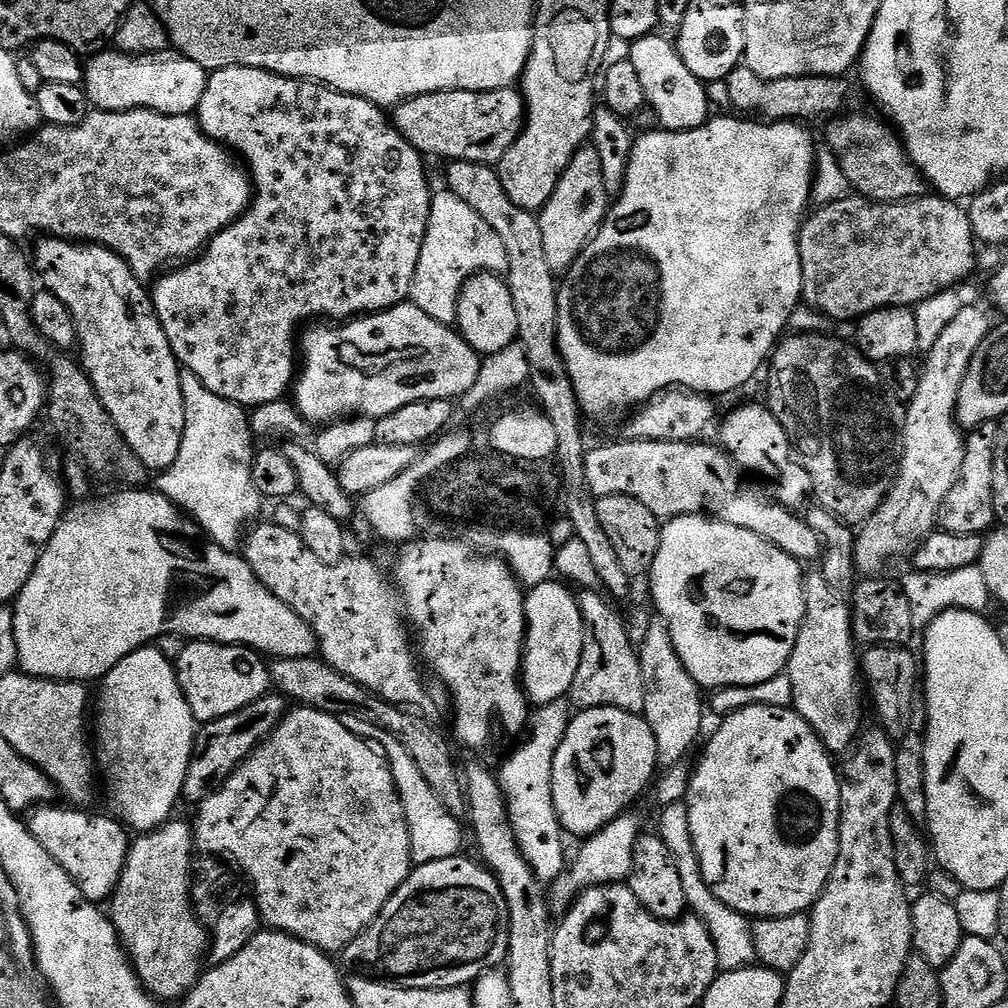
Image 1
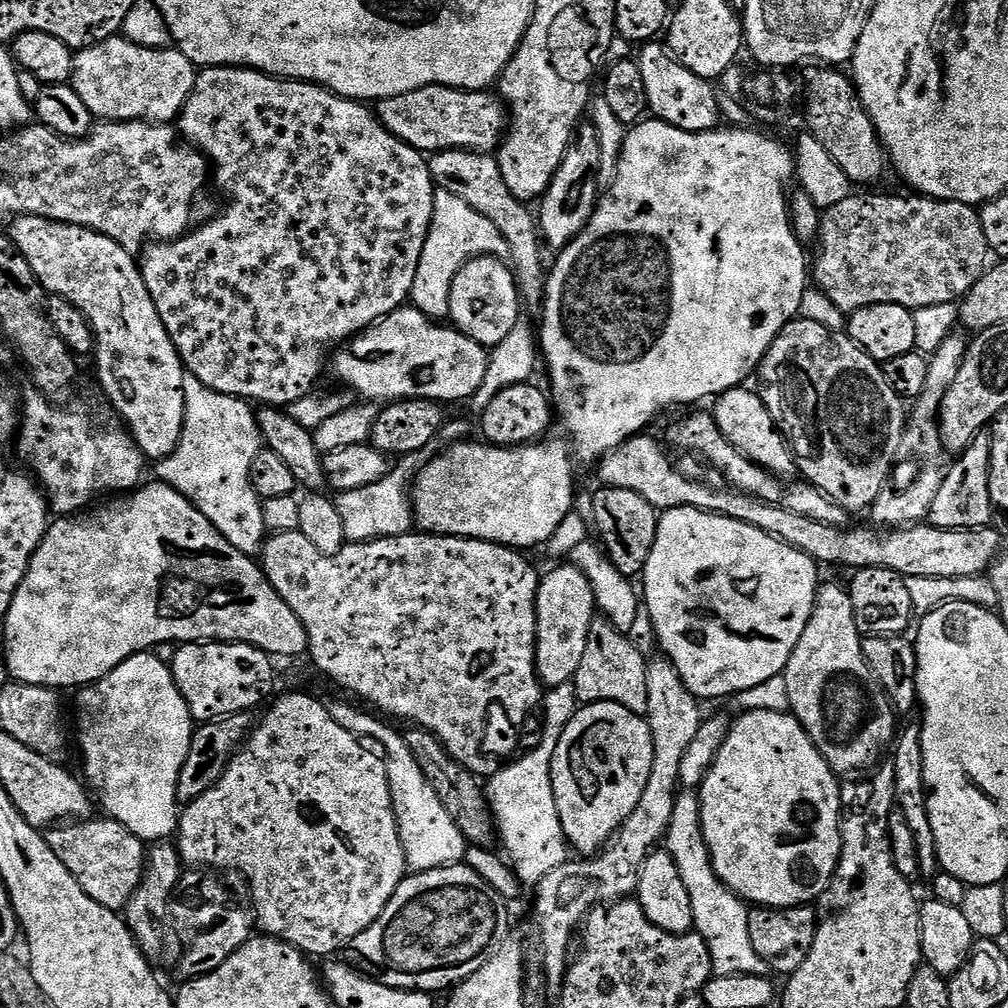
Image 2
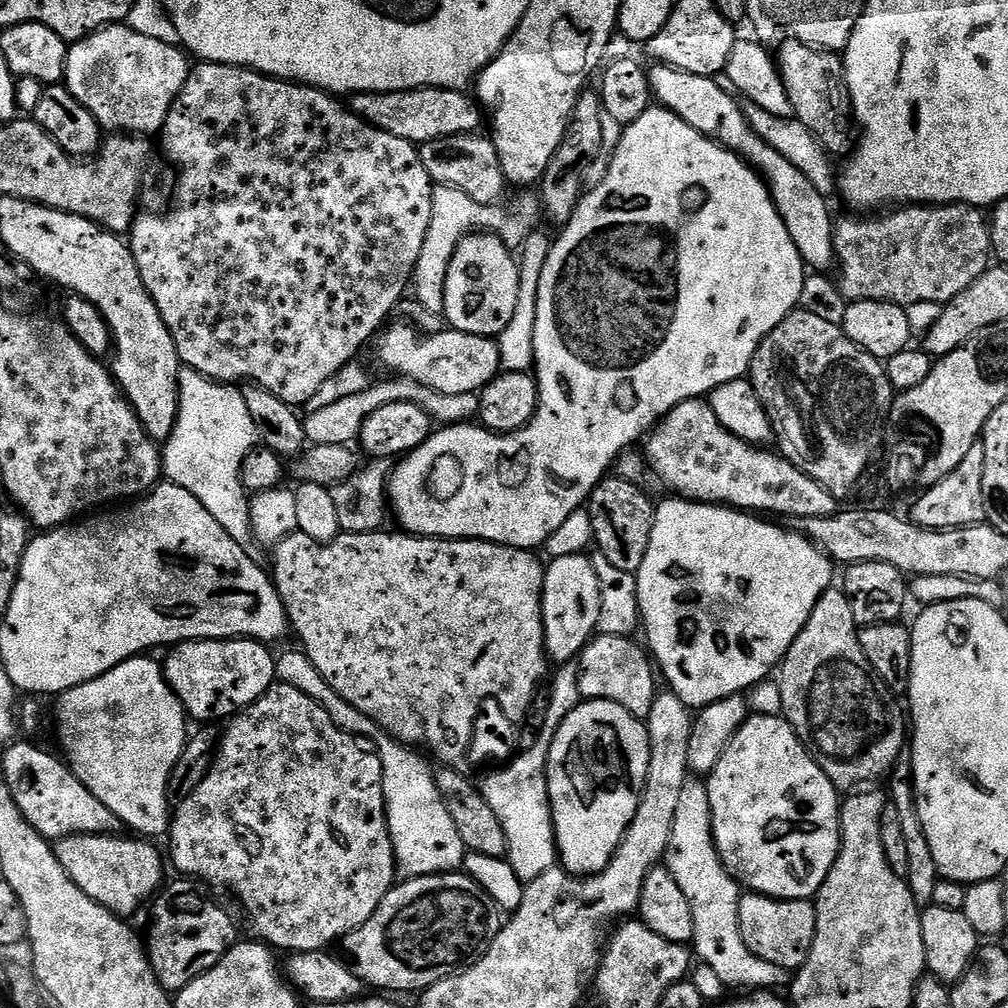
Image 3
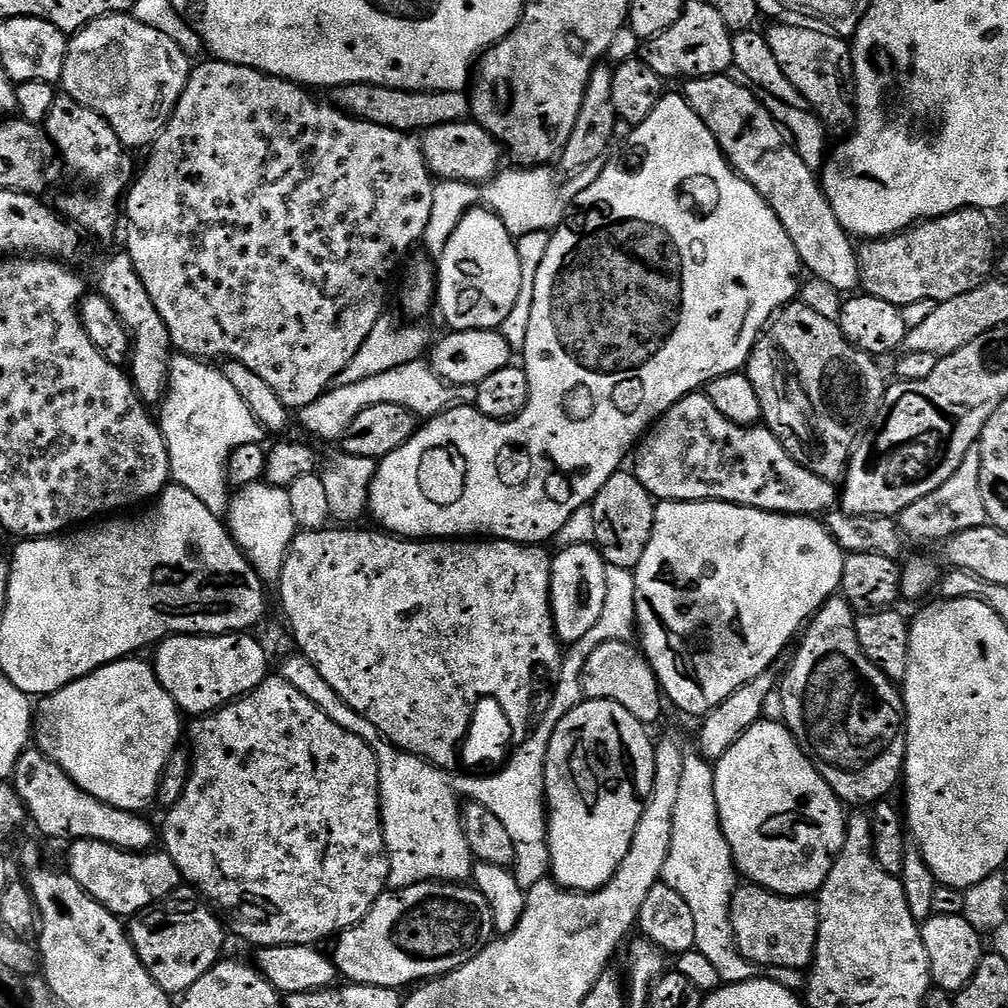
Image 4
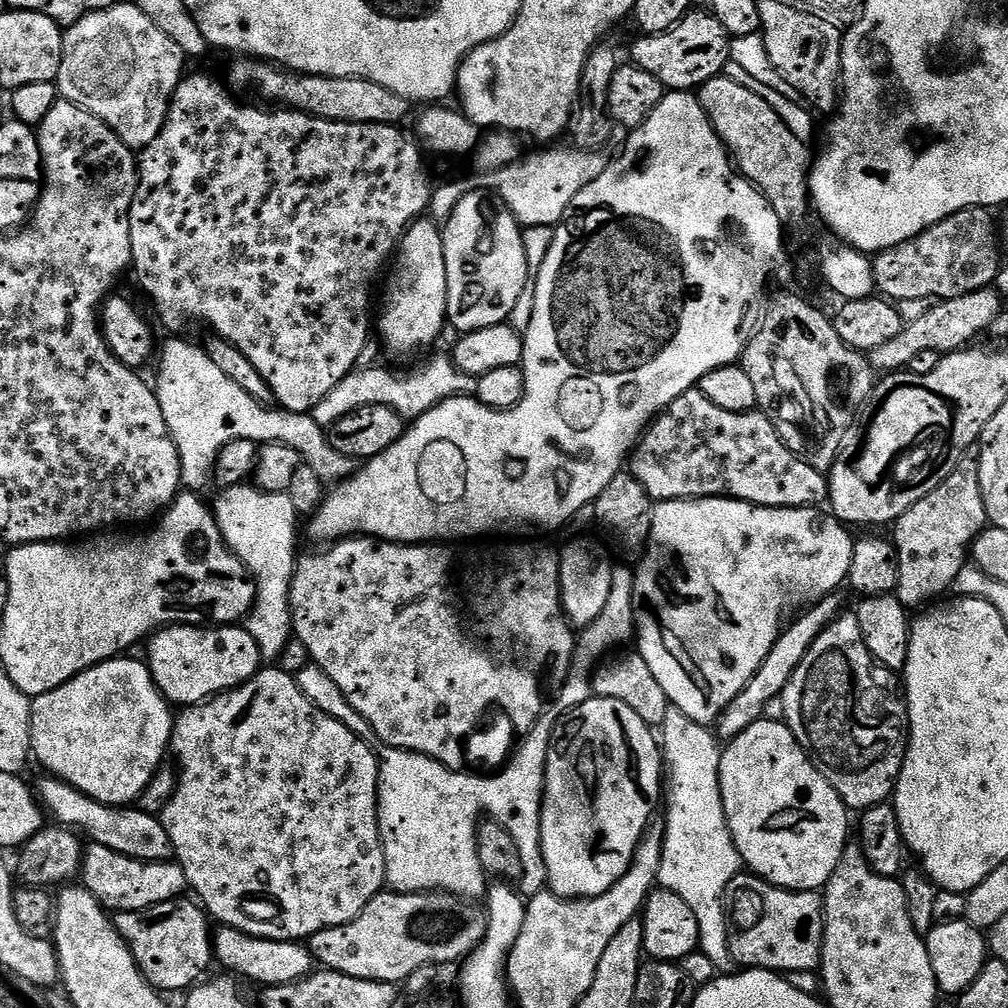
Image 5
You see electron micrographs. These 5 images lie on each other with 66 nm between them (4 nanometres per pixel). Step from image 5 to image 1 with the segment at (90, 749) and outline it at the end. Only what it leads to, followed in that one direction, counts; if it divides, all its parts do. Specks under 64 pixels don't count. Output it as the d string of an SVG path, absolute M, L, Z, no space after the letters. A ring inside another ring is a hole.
M156 646L140 648L122 658L104 677L99 685L100 697L94 700L96 740L100 743L98 764L104 767L104 776L108 779L108 796L116 807L115 815L129 829L137 828L135 831L140 834L152 832L173 819L172 807L184 791L186 770L198 731L198 721L182 694L173 661L167 660L158 649Z

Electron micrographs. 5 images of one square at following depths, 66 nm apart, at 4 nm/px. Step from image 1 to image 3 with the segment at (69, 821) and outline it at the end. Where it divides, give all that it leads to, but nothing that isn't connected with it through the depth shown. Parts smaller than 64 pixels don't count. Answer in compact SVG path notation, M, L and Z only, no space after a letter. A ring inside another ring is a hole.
M105 834L102 836L67 836L64 840L57 840L54 844L54 851L56 857L58 858L58 862L62 866L62 870L66 870L66 874L70 879L73 880L74 883L78 886L78 890L82 890L85 892L90 898L94 898L94 902L98 902L102 905L106 910L110 910L115 916L121 918L132 918L128 916L132 916L136 911L139 910L140 907L143 906L144 903L147 902L148 899L151 898L152 895L155 894L156 891L160 888L160 883L164 880L164 864L166 868L166 860L160 857L160 852L155 848L155 843L149 842L144 838L132 838L136 840L123 840L120 837L120 834Z

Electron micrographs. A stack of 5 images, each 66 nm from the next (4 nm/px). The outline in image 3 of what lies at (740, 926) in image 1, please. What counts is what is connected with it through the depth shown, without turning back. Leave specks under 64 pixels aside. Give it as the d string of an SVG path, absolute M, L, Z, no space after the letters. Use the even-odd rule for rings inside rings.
M690 778L682 790L682 799L674 814L666 866L670 874L674 874L674 882L678 882L682 894L690 898L690 910L694 910L692 944L700 964L710 966L710 970L714 970L729 989L780 990L776 988L787 989L791 985L793 973L789 969L762 962L762 958L754 955L742 938L738 918L742 888L720 861L712 826L712 794L709 785L699 779Z

